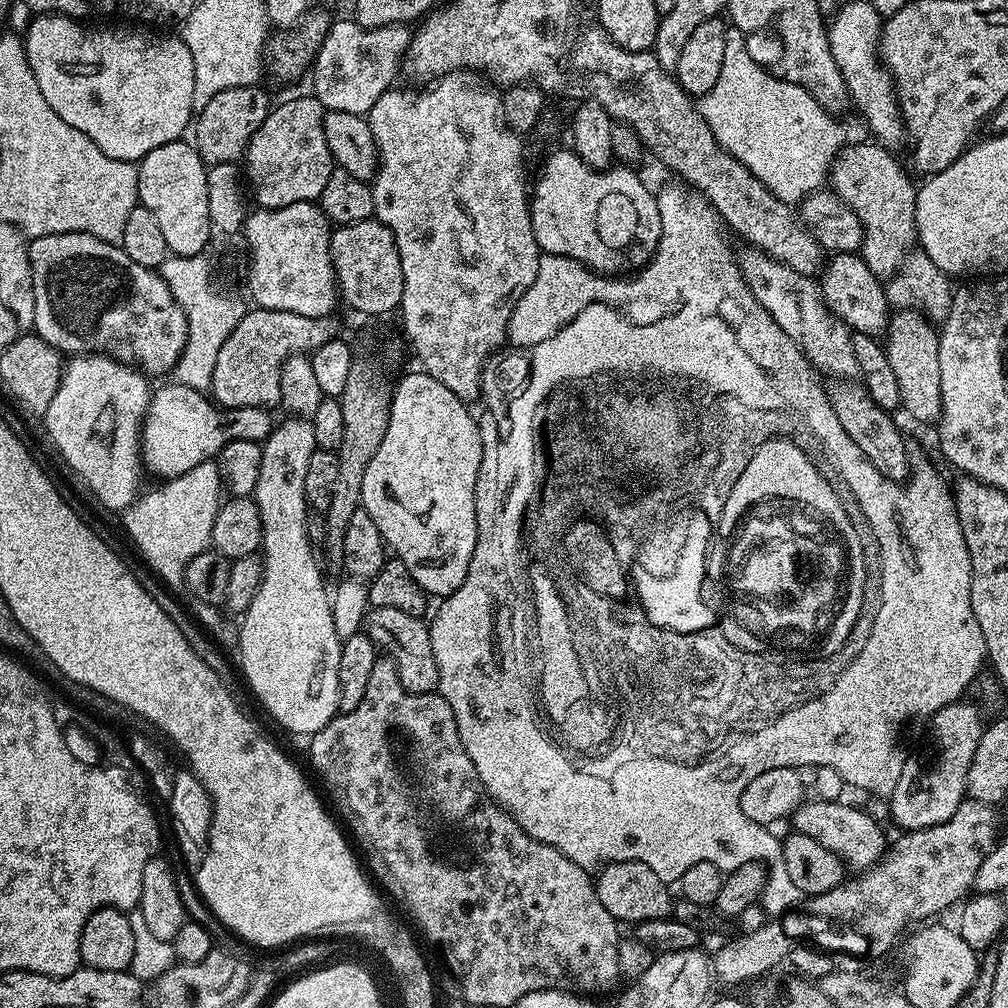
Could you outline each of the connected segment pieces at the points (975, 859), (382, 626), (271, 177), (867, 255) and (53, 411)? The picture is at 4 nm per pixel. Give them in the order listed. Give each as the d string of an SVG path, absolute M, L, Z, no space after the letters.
M965 799L954 810L954 814L938 826L930 826L913 832L905 831L900 834L896 841L891 841L890 847L880 857L880 861L870 869L867 869L857 876L845 879L832 890L811 896L807 899L807 913L835 919L859 925L862 933L867 936L870 942L869 955L884 956L896 944L900 931L907 926L911 920L924 922L929 918L936 918L939 912L947 910L951 904L959 905L973 891L978 874L978 866L996 847L998 831L996 832L997 809L991 804L983 804L977 800Z
M372 608L364 619L363 631L396 667L396 673L404 689L414 694L435 692L440 686L438 662L434 662L434 650L430 646L428 630L429 625L421 617L402 614L402 610Z
M315 94L296 96L269 111L258 126L242 157L242 172L251 199L262 208L294 206L294 202L319 201L334 167L326 146L325 109Z
M850 144L841 147L836 155L830 173L830 188L848 203L862 222L864 241L860 244L859 255L864 257L866 266L870 266L874 275L887 278L900 269L901 262L917 243L917 187L883 144Z
M76 354L65 363L58 394L42 414L44 428L61 458L116 514L136 503L142 492L140 475L145 475L146 469L140 454L140 432L154 391L148 383L145 373L115 355Z

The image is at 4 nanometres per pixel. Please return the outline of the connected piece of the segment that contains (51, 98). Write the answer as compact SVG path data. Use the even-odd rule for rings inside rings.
M40 14L40 15L37 15L37 16L36 16L36 17L35 17L35 18L33 18L33 19L32 19L32 20L31 20L31 21L30 21L30 22L29 22L29 26L28 26L28 29L27 29L27 31L25 31L25 32L24 32L24 33L23 33L23 36L22 36L22 39L23 39L23 41L24 41L24 53L25 53L25 54L26 54L26 58L27 58L27 59L28 59L28 65L29 65L29 66L30 66L30 70L31 70L31 71L32 71L32 73L33 73L33 74L34 74L34 82L38 82L38 90L42 90L42 98L46 98L46 102L50 102L50 110L54 110L54 114L58 114L58 118L62 118L62 122L66 122L66 126L74 126L74 130L82 130L82 134L86 134L86 135L87 135L87 136L88 136L88 137L89 137L89 138L90 138L90 142L94 142L94 146L98 146L98 150L102 150L102 154L106 154L106 155L107 155L107 156L109 156L109 157L110 157L110 158L118 158L118 159L119 159L119 160L131 160L131 161L133 161L133 162L139 162L139 161L141 161L141 160L143 160L143 159L144 159L144 156L145 156L145 155L146 155L146 154L150 154L150 150L154 150L154 149L155 149L155 148L157 148L157 147L158 147L158 146L166 146L166 145L167 145L167 144L169 144L169 143L170 143L170 142L174 142L174 141L175 141L175 140L178 140L178 139L181 139L181 137L183 137L183 136L184 136L184 135L185 135L185 134L184 134L184 133L183 133L183 132L184 132L184 131L186 131L186 130L187 130L187 128L188 128L188 131L189 131L189 128L190 128L190 125L191 125L191 124L192 124L192 123L193 123L193 120L194 120L194 58L193 58L193 56L191 56L191 55L190 55L190 46L186 46L186 42L185 42L185 41L184 41L184 40L183 40L183 39L182 39L182 38L181 38L181 37L180 37L180 36L179 36L179 35L176 35L176 36L163 36L163 34L162 34L162 33L160 33L160 32L135 32L135 30L134 30L134 29L132 29L132 28L87 28L87 26L86 26L86 25L84 25L84 24L87 24L87 23L84 23L84 22L81 22L81 21L80 21L80 20L79 20L79 19L76 19L76 18L73 18L73 17L70 17L70 16L57 16L57 15L55 15L55 14Z

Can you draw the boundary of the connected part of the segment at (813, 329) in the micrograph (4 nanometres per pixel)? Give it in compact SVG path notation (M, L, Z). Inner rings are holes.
M748 246L745 249L745 252L739 253L738 256L740 272L744 275L748 289L752 291L754 298L758 298L758 302L762 302L762 306L768 311L770 318L774 318L774 322L778 322L778 326L782 326L782 330L786 330L786 334L790 334L792 341L800 346L805 356L817 369L822 368L824 371L830 372L834 378L859 377L861 375L860 363L858 354L854 354L853 331L828 309L824 295L820 293L819 283L812 276L799 273L798 270L791 269L790 266L770 258L761 248Z

